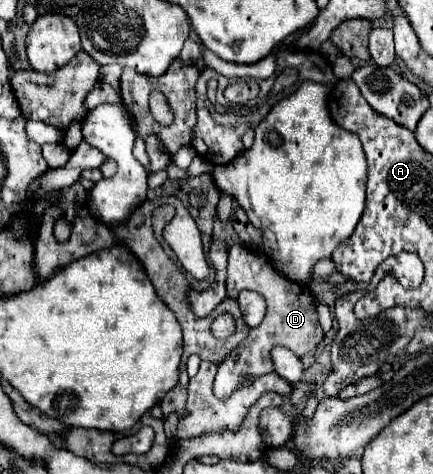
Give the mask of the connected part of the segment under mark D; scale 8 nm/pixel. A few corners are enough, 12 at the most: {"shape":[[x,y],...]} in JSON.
{"shape":[[232,245],[226,295],[256,291],[264,321],[222,361],[214,395],[272,373],[272,349],[302,357],[324,337],[316,299],[266,255]]}

